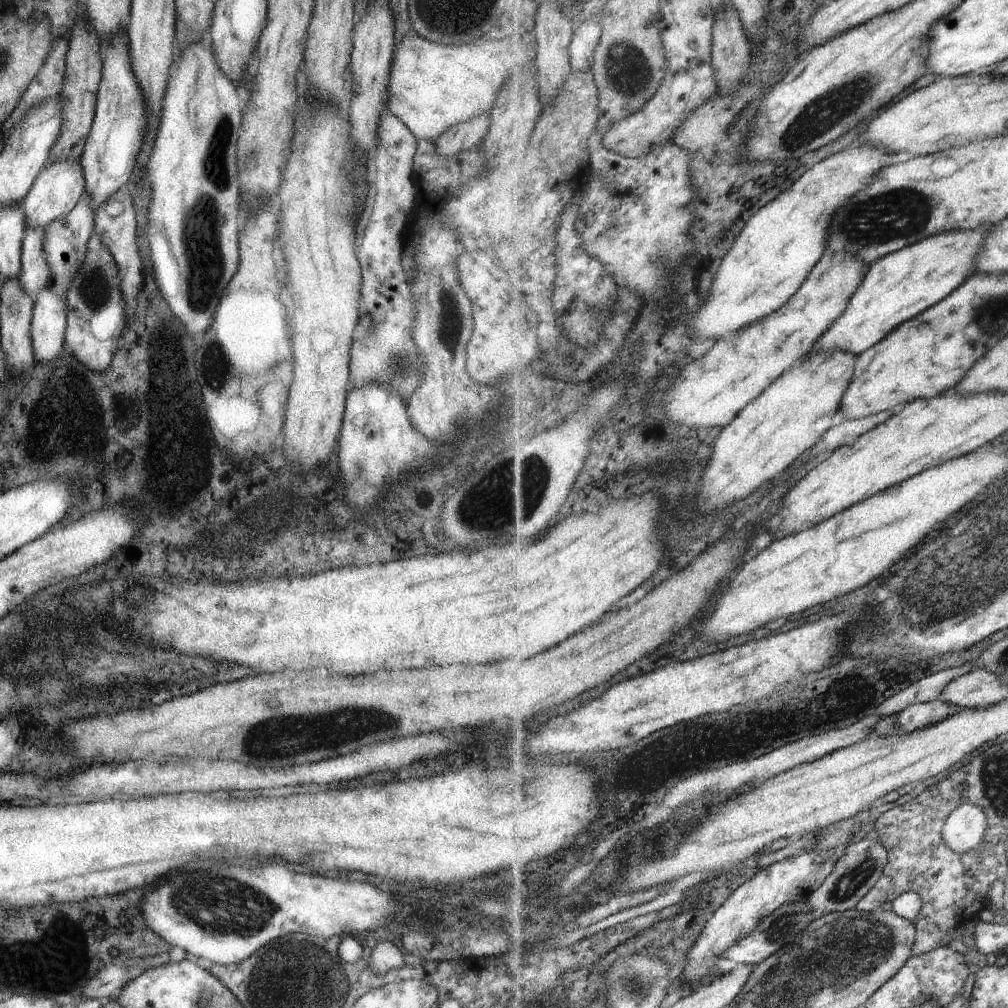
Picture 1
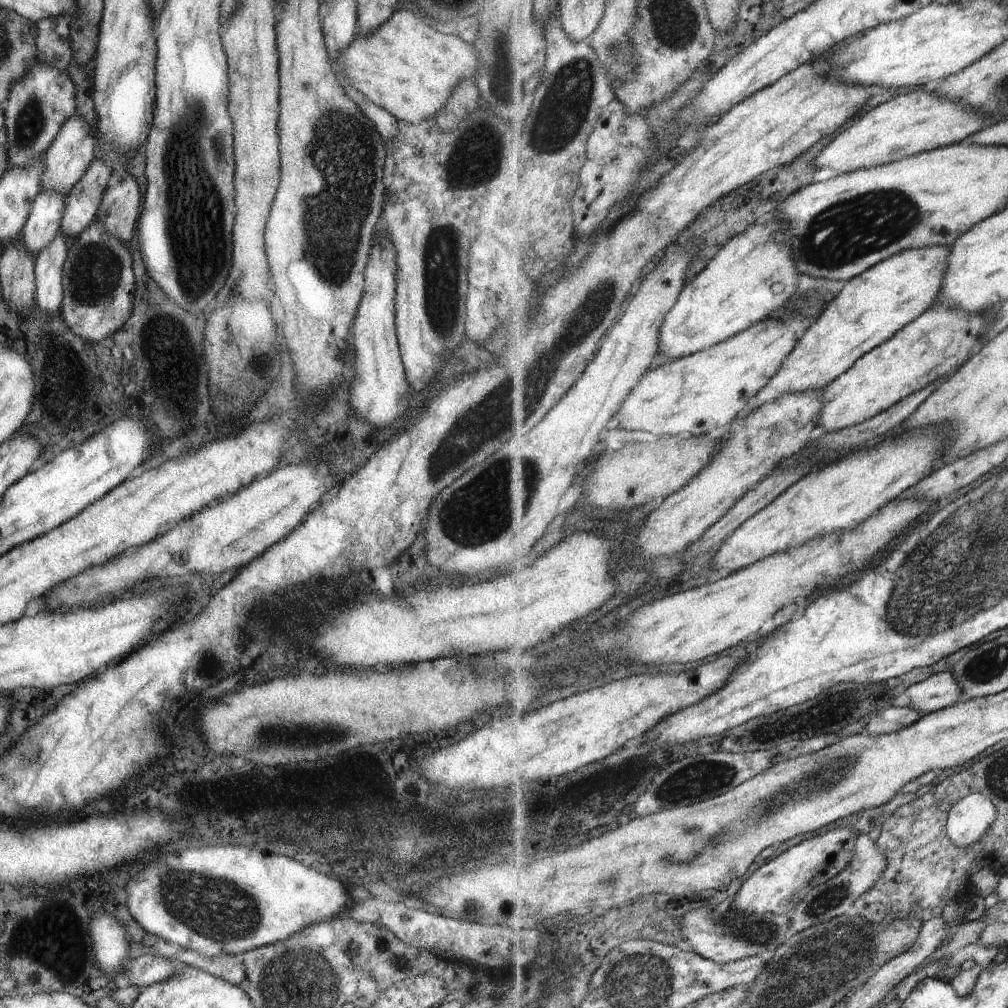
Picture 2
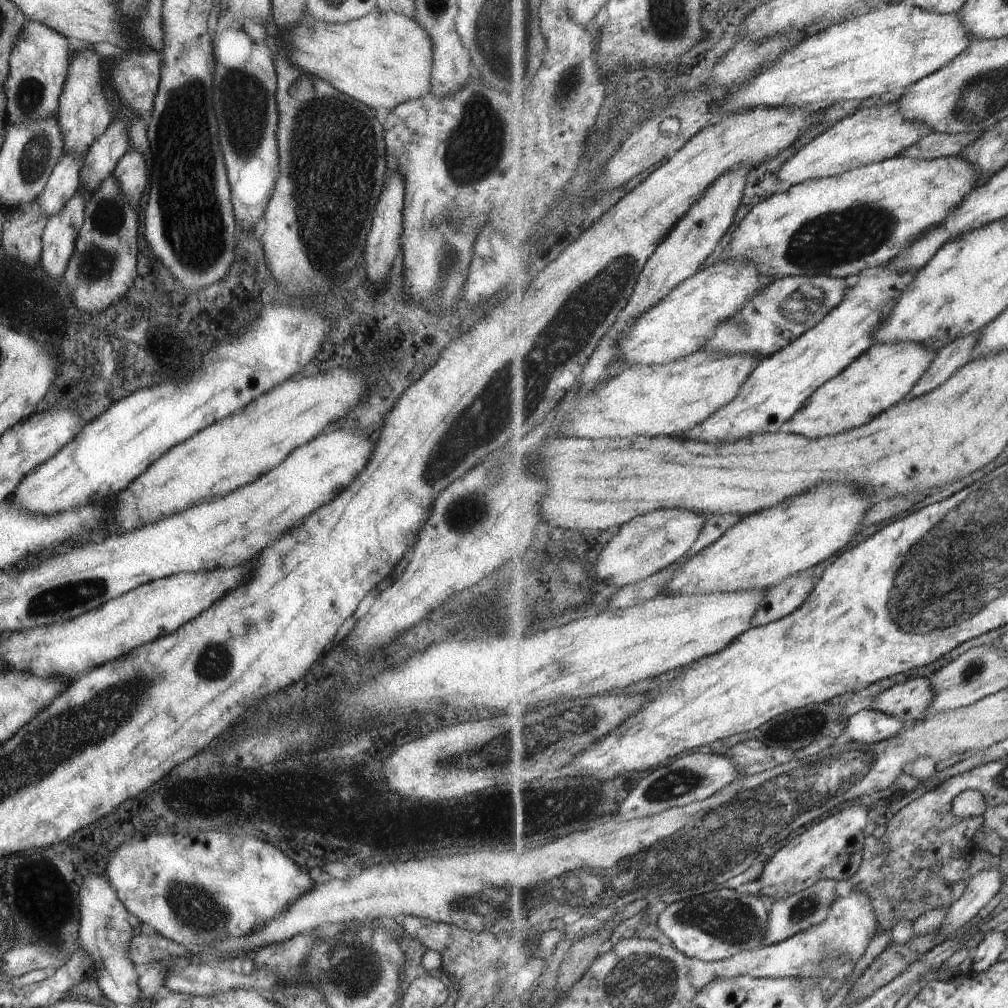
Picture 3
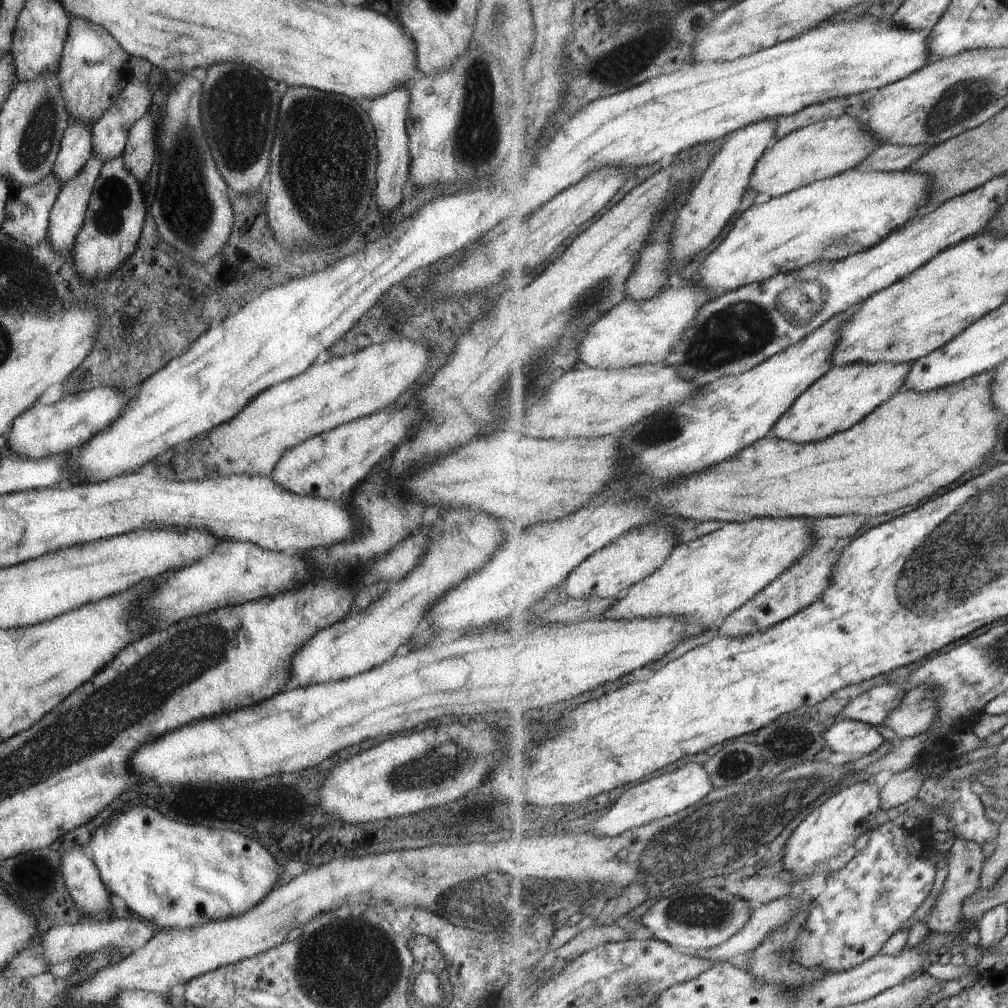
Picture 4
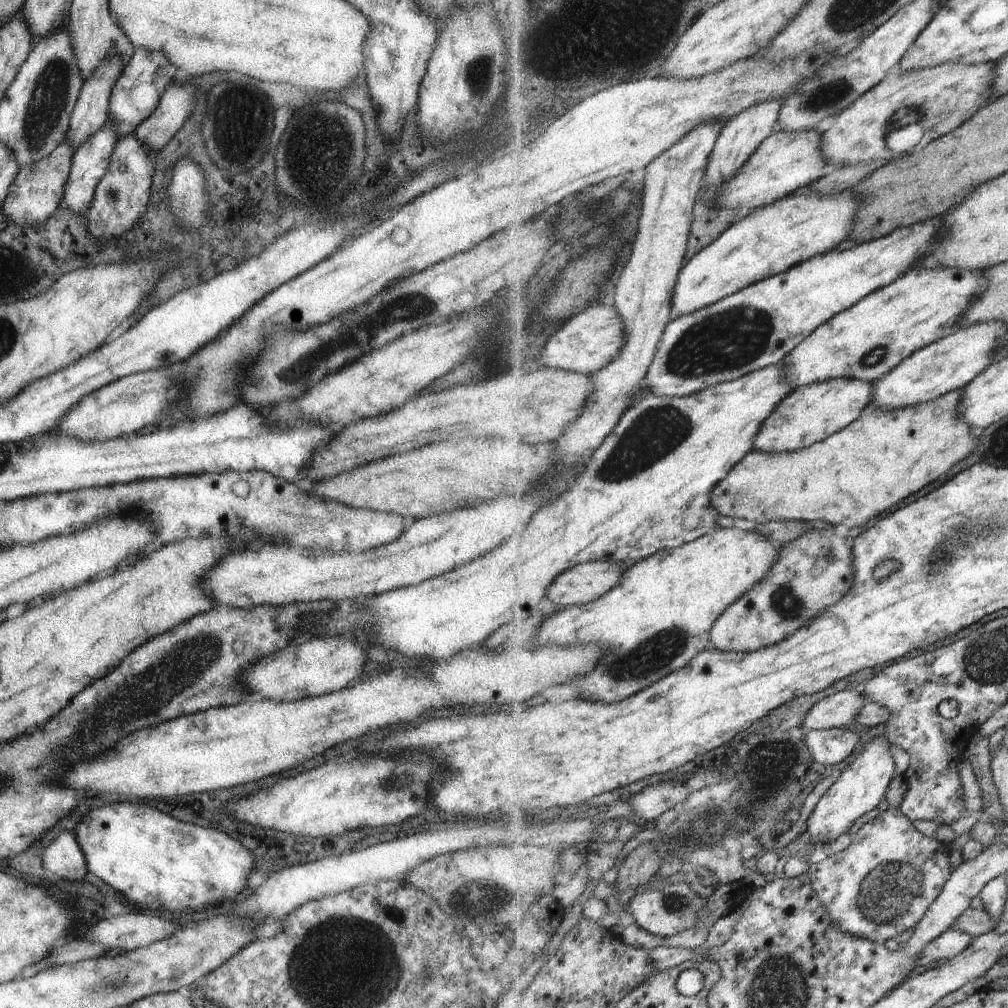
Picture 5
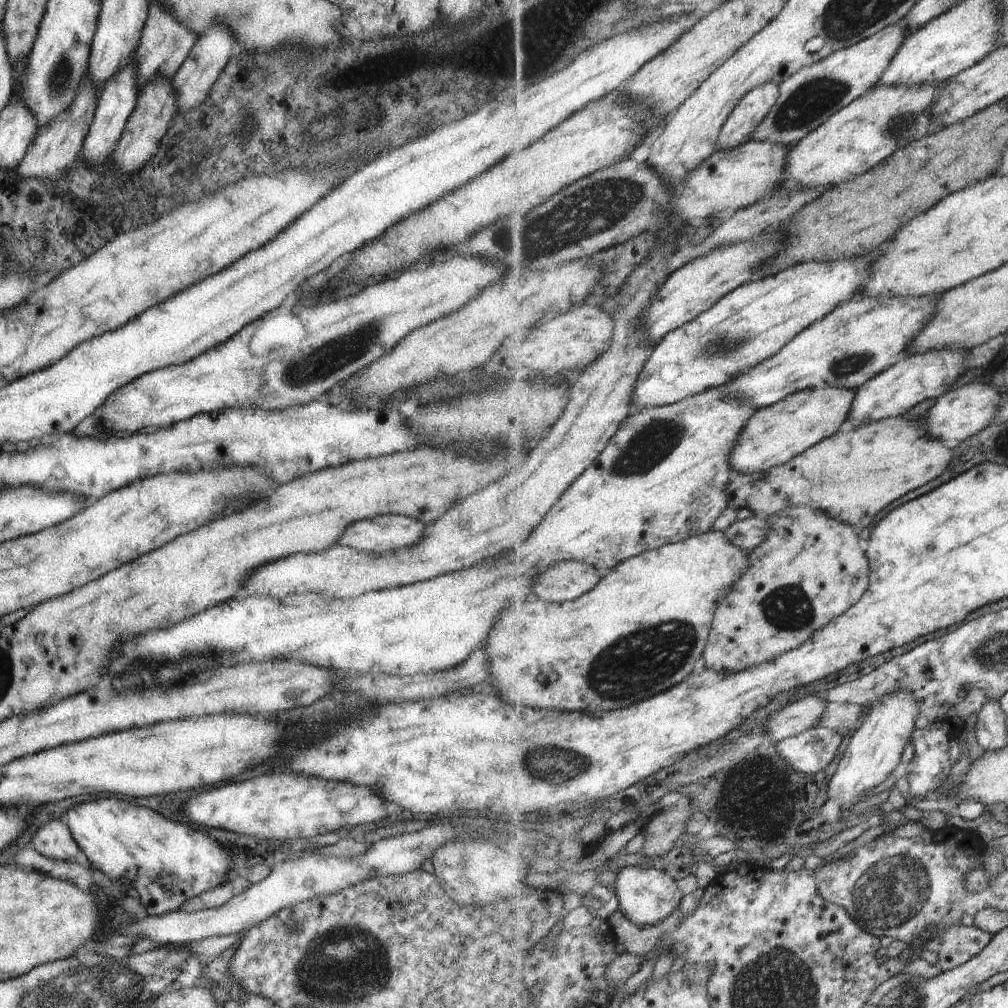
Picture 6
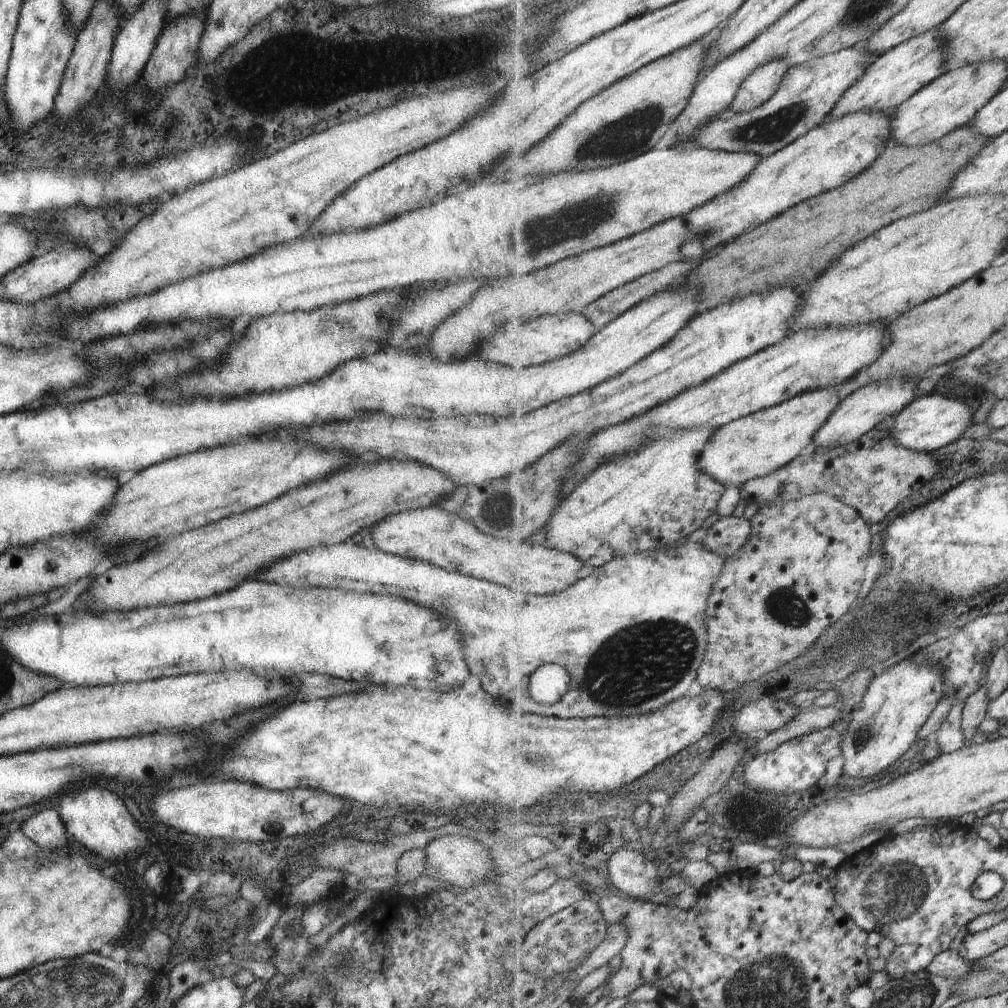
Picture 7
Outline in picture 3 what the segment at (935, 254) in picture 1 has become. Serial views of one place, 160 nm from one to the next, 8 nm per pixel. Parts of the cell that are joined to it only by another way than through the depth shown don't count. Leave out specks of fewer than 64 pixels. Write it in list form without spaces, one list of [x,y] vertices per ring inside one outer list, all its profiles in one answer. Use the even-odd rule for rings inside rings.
[[[885,265],[864,270],[850,278],[846,297],[836,309],[786,349],[763,359],[730,405],[725,405],[694,429],[677,435],[696,441],[726,443],[757,433],[786,430],[789,420],[819,388],[838,377],[876,343],[876,333],[890,320],[899,297],[915,282],[918,272],[917,269]]]

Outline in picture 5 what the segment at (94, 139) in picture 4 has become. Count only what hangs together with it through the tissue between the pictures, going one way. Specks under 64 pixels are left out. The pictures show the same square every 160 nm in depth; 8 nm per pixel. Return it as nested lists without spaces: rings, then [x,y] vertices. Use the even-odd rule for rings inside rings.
[[[134,47],[134,53],[128,58],[122,70],[110,90],[106,112],[108,122],[119,137],[129,135],[139,122],[151,114],[161,93],[177,72],[163,53],[140,47]]]

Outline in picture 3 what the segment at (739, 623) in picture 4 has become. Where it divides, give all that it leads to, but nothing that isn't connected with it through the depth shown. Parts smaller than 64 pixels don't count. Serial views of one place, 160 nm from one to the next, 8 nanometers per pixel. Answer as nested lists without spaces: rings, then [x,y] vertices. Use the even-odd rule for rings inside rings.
[[[793,575],[786,578],[779,586],[771,587],[766,602],[758,610],[752,626],[768,625],[801,608],[813,592],[811,577]]]

